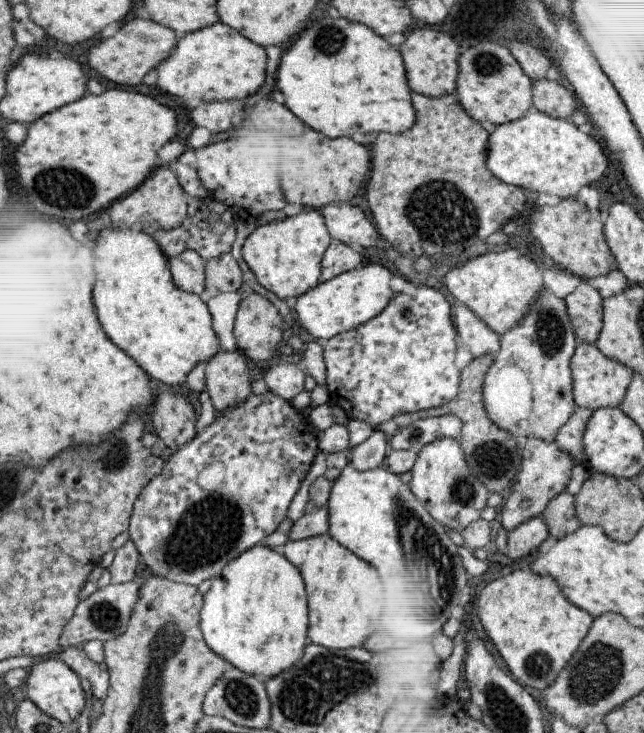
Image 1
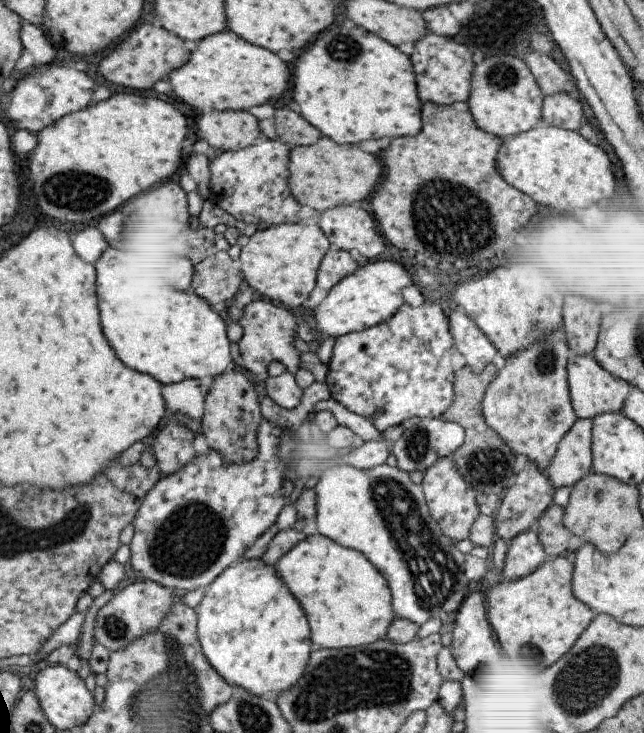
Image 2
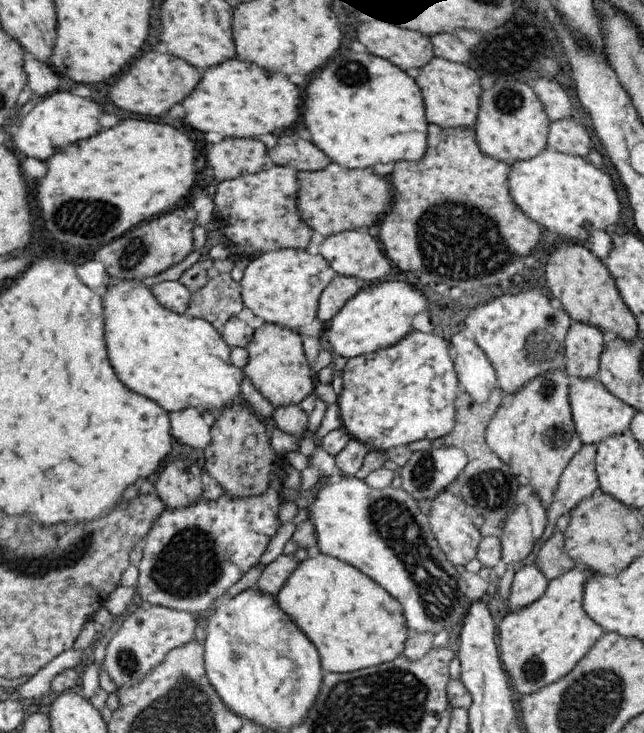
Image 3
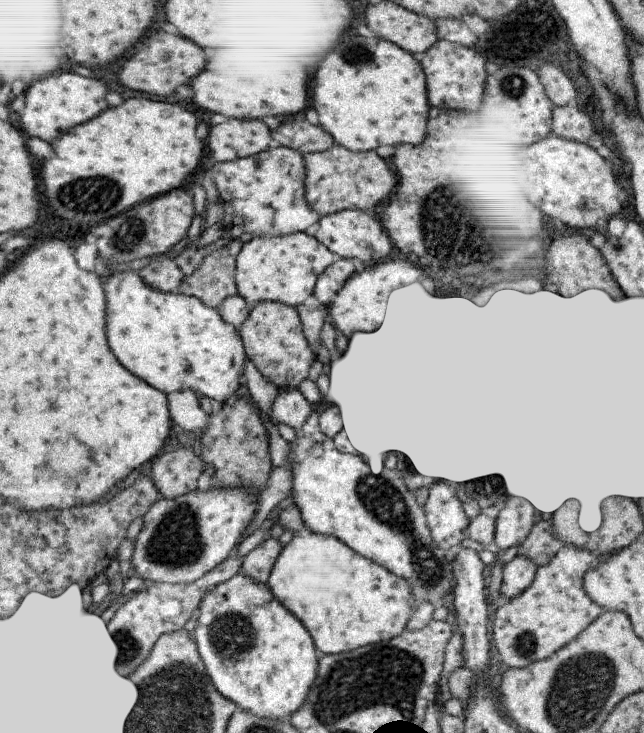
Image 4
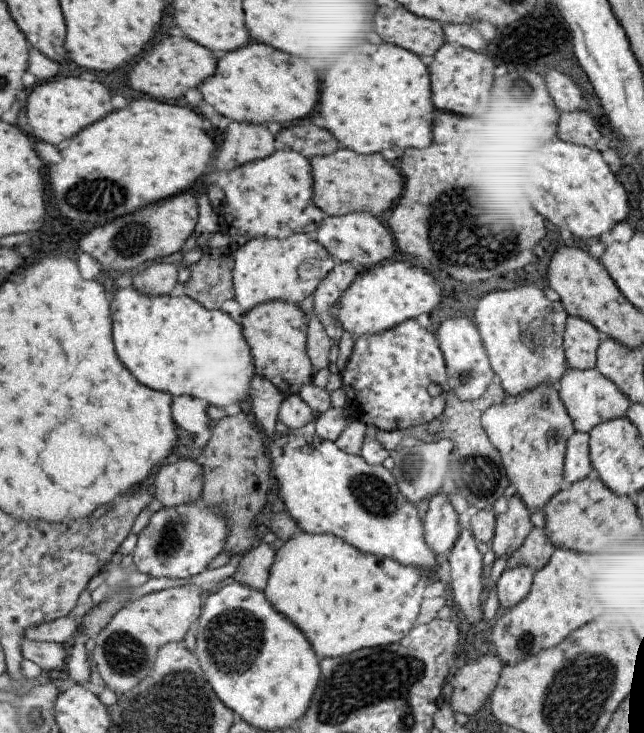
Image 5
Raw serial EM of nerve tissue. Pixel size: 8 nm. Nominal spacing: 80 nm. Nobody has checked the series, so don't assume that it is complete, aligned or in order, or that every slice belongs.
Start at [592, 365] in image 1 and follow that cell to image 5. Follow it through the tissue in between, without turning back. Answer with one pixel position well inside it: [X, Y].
[588, 398]

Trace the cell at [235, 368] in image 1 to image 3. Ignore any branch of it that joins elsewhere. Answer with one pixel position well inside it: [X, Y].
[239, 458]

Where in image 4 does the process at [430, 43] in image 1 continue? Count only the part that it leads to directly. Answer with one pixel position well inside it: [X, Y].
[456, 75]

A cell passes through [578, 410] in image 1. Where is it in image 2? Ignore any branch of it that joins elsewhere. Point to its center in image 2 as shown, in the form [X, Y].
[572, 462]

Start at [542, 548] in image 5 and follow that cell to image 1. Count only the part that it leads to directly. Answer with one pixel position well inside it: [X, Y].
[559, 517]

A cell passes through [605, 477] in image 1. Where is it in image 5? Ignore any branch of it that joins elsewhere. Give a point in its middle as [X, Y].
[585, 517]

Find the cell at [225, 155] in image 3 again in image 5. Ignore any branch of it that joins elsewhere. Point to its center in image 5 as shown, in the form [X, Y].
[242, 143]

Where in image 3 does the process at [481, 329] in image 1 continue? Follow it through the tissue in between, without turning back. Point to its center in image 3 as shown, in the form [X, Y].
[473, 370]

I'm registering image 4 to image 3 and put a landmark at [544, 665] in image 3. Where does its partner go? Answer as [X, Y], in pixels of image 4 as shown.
[537, 645]

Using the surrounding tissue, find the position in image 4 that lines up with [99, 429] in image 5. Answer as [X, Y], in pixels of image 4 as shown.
[99, 429]

